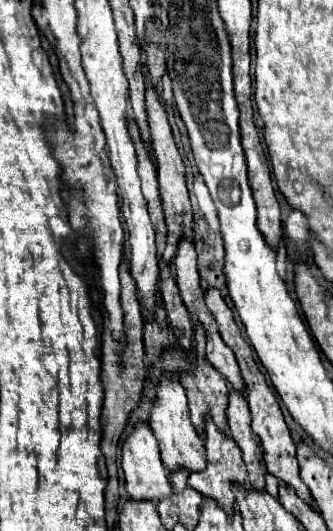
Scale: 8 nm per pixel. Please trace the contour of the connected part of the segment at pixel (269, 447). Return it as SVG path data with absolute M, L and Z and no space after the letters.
M209 288L209 290L207 290L205 302L207 302L211 314L213 314L215 320L217 320L217 328L219 328L221 338L223 338L225 344L233 350L233 354L235 354L235 358L237 358L237 362L239 362L241 376L243 376L245 386L247 386L247 402L249 402L251 416L253 416L251 428L253 428L253 432L261 438L263 460L265 460L267 472L273 474L273 476L277 478L277 482L291 486L291 488L297 492L297 496L301 496L307 504L311 504L311 508L315 508L315 502L313 502L313 496L311 496L309 488L307 488L307 486L301 482L301 478L299 478L299 464L297 464L295 444L293 444L293 440L291 440L291 432L289 432L289 428L287 428L287 424L285 424L285 418L283 418L283 412L281 412L281 408L279 408L279 402L277 402L273 390L267 386L265 376L263 376L261 370L257 368L249 344L243 340L243 336L241 336L241 332L239 332L239 328L237 328L237 324L235 324L233 312L229 310L229 306L227 306L225 300L221 298L219 290L215 290L215 288Z

